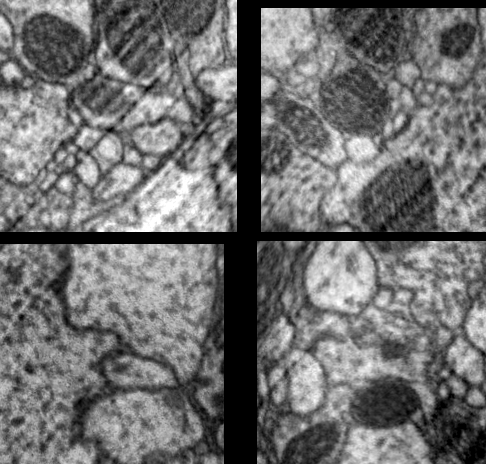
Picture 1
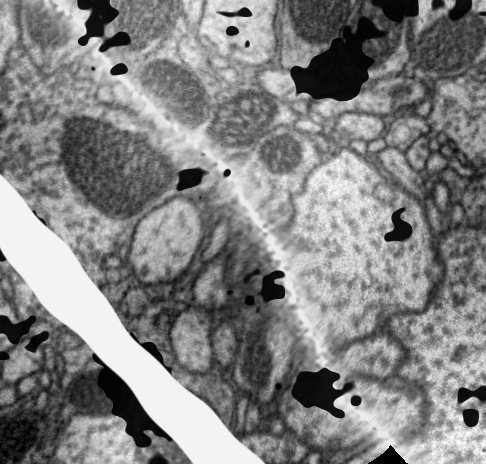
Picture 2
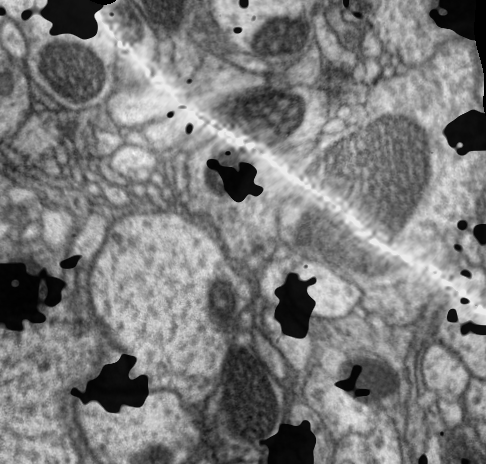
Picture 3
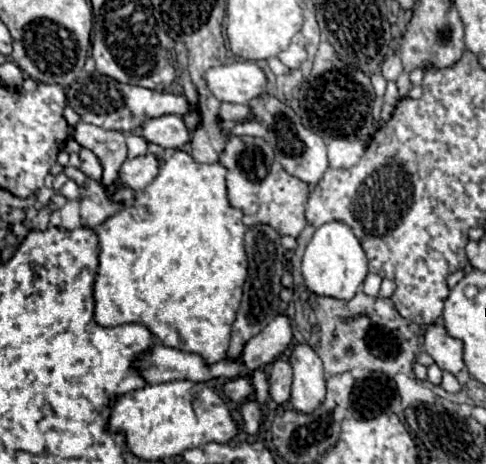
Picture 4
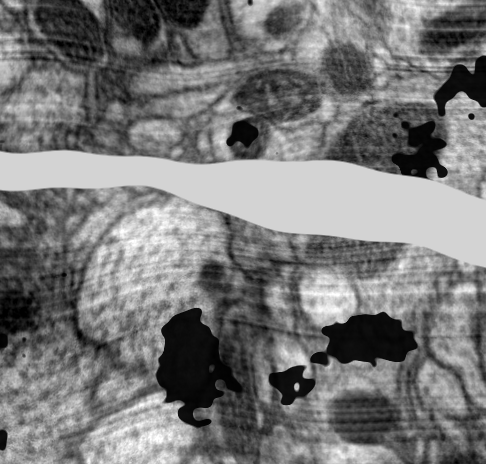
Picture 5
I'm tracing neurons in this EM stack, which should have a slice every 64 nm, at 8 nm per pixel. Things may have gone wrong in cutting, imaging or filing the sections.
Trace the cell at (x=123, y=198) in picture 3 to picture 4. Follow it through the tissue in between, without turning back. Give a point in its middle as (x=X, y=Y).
(x=91, y=165)

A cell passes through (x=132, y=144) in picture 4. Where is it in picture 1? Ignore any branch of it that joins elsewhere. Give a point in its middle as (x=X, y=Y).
(x=131, y=156)

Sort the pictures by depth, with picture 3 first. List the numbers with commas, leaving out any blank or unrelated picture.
3, 5, 2, 1, 4

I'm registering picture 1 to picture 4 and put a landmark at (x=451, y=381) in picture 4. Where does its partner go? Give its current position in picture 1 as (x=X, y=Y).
(x=474, y=391)

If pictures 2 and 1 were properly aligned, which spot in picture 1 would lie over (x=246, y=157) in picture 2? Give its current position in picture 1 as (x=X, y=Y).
(x=302, y=156)

